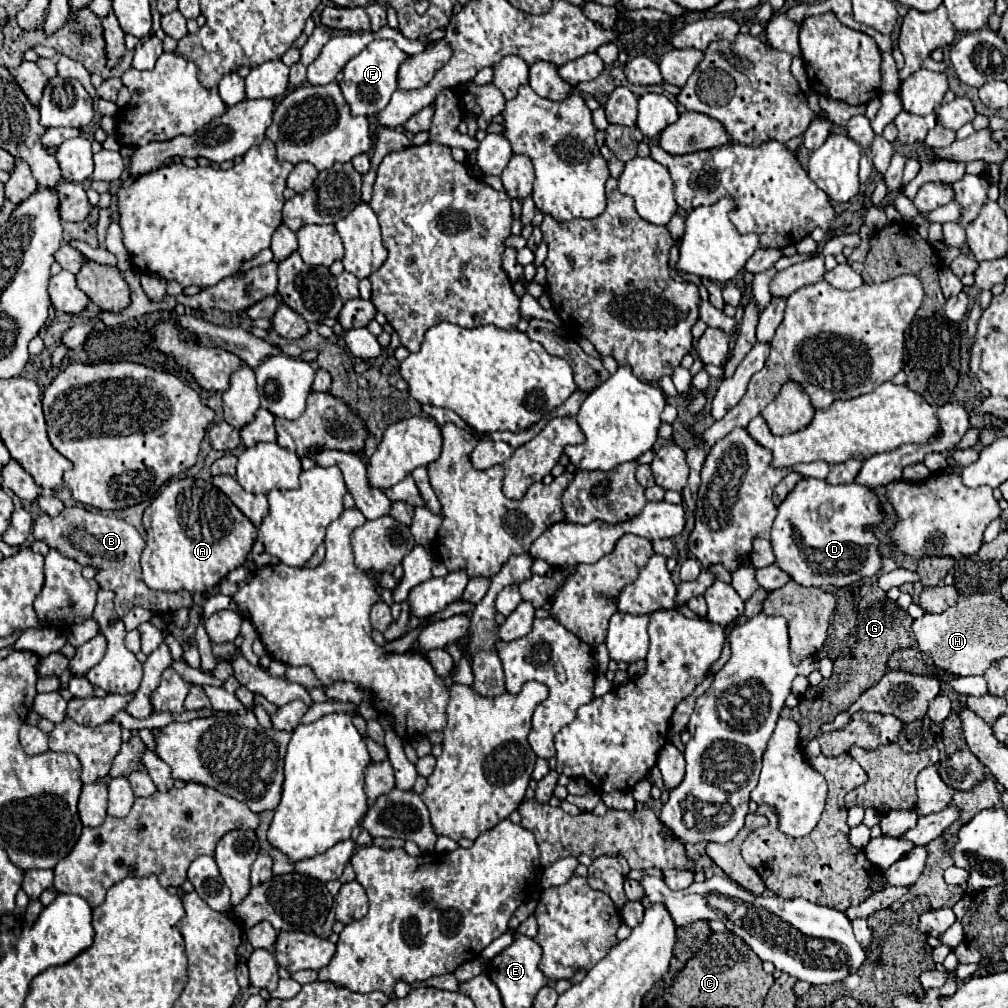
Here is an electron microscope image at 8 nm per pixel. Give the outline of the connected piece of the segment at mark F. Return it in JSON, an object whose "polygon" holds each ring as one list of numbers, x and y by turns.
{"polygon":[[373,40,361,54,357,54,353,60,349,60,343,68,343,80,341,80,341,92,345,100,351,106,351,112,363,114,363,116,375,116,381,112,387,104,391,94,397,90,397,76,399,66,409,56,393,42,393,40]]}

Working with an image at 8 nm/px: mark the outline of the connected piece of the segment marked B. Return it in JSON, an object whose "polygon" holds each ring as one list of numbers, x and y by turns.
{"polygon":[[65,508,57,518,51,518,47,514,41,514,33,524,33,536,35,540,45,542,49,548,59,550,63,556,79,562,81,566,93,566,97,570,95,580,103,590,109,590,115,594,115,614,117,618,123,618,129,608,135,604,149,608,153,614,167,614,177,612,183,606,193,604,193,596,187,590,179,592,159,592,151,590,143,578,141,578,141,552,145,548,145,540,141,534,127,524,125,520,119,520,115,516,107,516,99,510,85,510,85,508]]}

